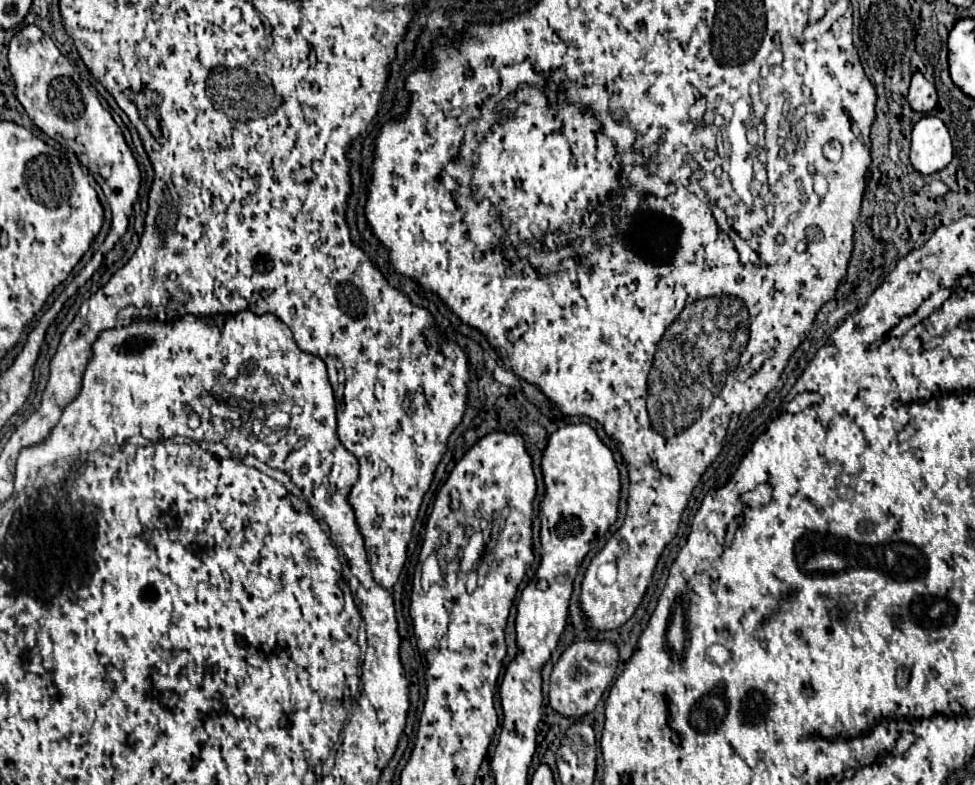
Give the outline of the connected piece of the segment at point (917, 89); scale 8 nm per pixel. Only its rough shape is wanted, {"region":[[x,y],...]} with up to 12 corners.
{"region":[[920,72],[912,76],[908,102],[912,110],[930,112],[936,88]]}

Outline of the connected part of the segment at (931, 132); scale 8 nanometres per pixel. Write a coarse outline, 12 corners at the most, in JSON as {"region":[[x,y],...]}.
{"region":[[922,116],[912,128],[910,164],[928,176],[952,160],[946,124]]}

